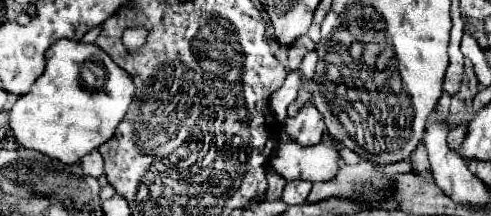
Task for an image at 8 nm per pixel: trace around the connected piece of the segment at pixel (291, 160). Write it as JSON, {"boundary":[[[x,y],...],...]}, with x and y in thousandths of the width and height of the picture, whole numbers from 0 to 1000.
{"boundary":[[[570,667],[562,722],[554,713],[550,769],[562,806],[570,806],[582,843],[595,833],[627,833],[627,843],[660,843],[672,833],[688,796],[692,722],[688,667],[644,667],[631,685]]]}

